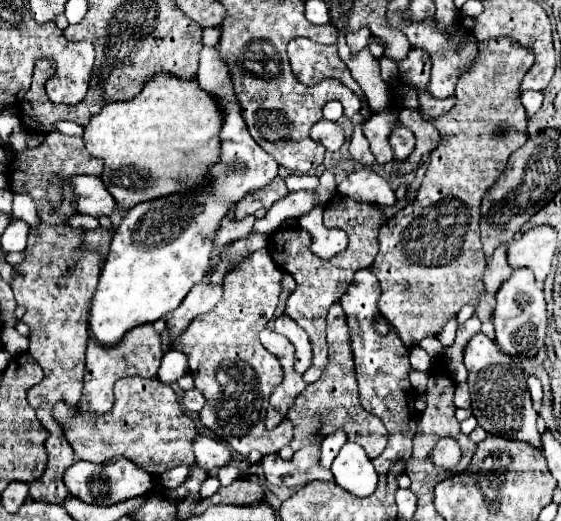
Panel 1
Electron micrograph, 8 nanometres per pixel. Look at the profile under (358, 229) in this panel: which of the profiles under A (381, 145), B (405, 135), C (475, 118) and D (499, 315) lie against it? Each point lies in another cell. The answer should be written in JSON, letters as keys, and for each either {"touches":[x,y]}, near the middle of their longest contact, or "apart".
{"A":"apart","B":"apart","C":{"touches":[378,245]},"D":"apart"}

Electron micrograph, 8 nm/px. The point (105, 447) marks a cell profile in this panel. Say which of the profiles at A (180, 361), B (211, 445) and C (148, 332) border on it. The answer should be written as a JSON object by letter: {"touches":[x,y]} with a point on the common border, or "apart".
{"A":{"touches":[162,381]},"B":{"touches":[193,448]},"C":{"touches":[113,394]}}

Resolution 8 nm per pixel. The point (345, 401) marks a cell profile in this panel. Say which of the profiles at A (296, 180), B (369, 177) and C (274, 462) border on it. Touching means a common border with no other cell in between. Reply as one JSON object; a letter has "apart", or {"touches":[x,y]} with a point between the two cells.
{"A":"apart","B":"apart","C":{"touches":[308,443]}}

